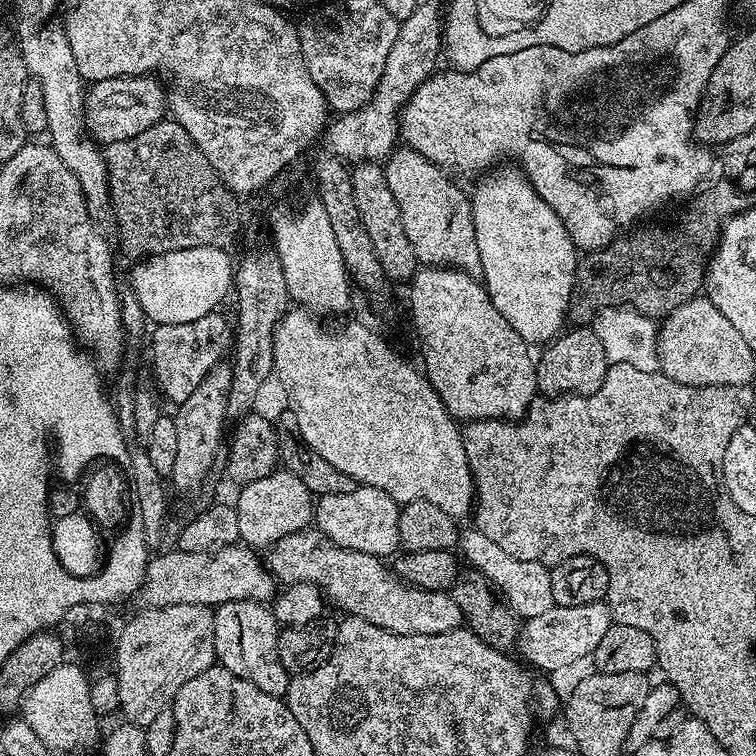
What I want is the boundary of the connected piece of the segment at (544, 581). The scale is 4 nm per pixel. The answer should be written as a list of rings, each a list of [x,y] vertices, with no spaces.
[[[475,530],[461,531],[459,533],[458,548],[462,556],[462,551],[464,551],[465,557],[463,556],[463,559],[465,561],[468,559],[472,563],[469,565],[475,571],[481,572],[502,593],[509,606],[516,612],[517,617],[527,618],[534,614],[542,614],[544,611],[554,607],[552,591],[550,590],[552,573],[549,565],[514,558],[514,554],[506,554],[506,550],[502,550],[502,546],[496,545],[495,542],[490,542],[490,538],[486,538],[486,534]]]

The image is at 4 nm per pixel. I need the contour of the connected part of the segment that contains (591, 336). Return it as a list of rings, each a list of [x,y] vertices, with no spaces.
[[[572,326],[561,331],[555,340],[543,349],[536,360],[536,386],[545,397],[554,396],[588,396],[602,382],[608,373],[609,362],[602,342],[592,326]]]

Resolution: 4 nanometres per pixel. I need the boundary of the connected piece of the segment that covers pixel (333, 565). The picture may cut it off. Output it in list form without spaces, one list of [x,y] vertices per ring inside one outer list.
[[[305,530],[303,532],[295,532],[294,534],[286,534],[286,538],[278,538],[278,542],[274,542],[266,552],[266,563],[268,565],[269,572],[276,577],[277,581],[281,585],[287,586],[289,584],[297,584],[300,580],[302,582],[310,582],[311,584],[317,584],[321,593],[326,597],[329,605],[337,604],[341,608],[341,613],[357,616],[362,618],[366,622],[370,622],[374,626],[378,626],[382,630],[387,632],[393,632],[394,634],[446,634],[452,632],[454,629],[461,627],[464,624],[464,615],[462,610],[458,606],[456,599],[448,592],[435,592],[434,590],[422,590],[416,588],[412,584],[406,584],[403,580],[396,577],[395,572],[381,557],[371,556],[365,552],[359,552],[358,550],[350,550],[349,548],[339,548],[337,544],[330,543],[326,537],[319,530]]]

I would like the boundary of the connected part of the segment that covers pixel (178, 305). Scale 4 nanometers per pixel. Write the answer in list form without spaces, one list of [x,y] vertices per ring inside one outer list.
[[[194,246],[190,250],[170,250],[170,254],[149,256],[132,272],[131,295],[138,298],[145,317],[153,325],[194,322],[206,314],[217,311],[234,288],[234,260],[226,254],[225,249],[214,246]]]

